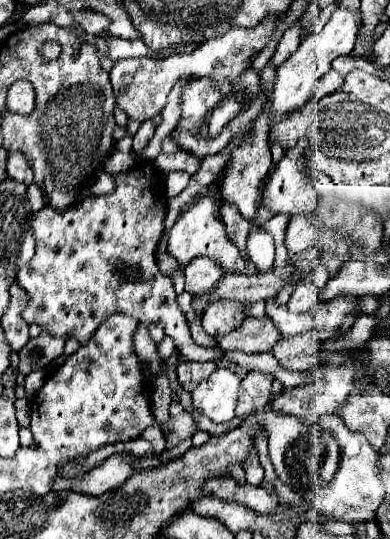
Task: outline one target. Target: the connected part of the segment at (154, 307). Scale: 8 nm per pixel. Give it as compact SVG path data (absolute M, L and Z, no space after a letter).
M139 162L135 168L115 174L115 190L111 194L83 198L71 210L63 212L47 206L33 216L31 226L37 242L35 256L29 264L21 266L17 274L17 284L29 294L29 304L23 312L23 320L27 324L37 324L51 336L75 338L81 346L85 346L85 342L93 338L97 326L101 326L109 314L129 314L137 318L137 322L163 326L163 332L173 338L175 346L183 348L185 360L217 362L223 356L217 348L201 348L193 342L185 314L179 310L173 282L157 268L155 252L163 236L163 220L167 214L165 178L167 174L157 170L153 162Z

